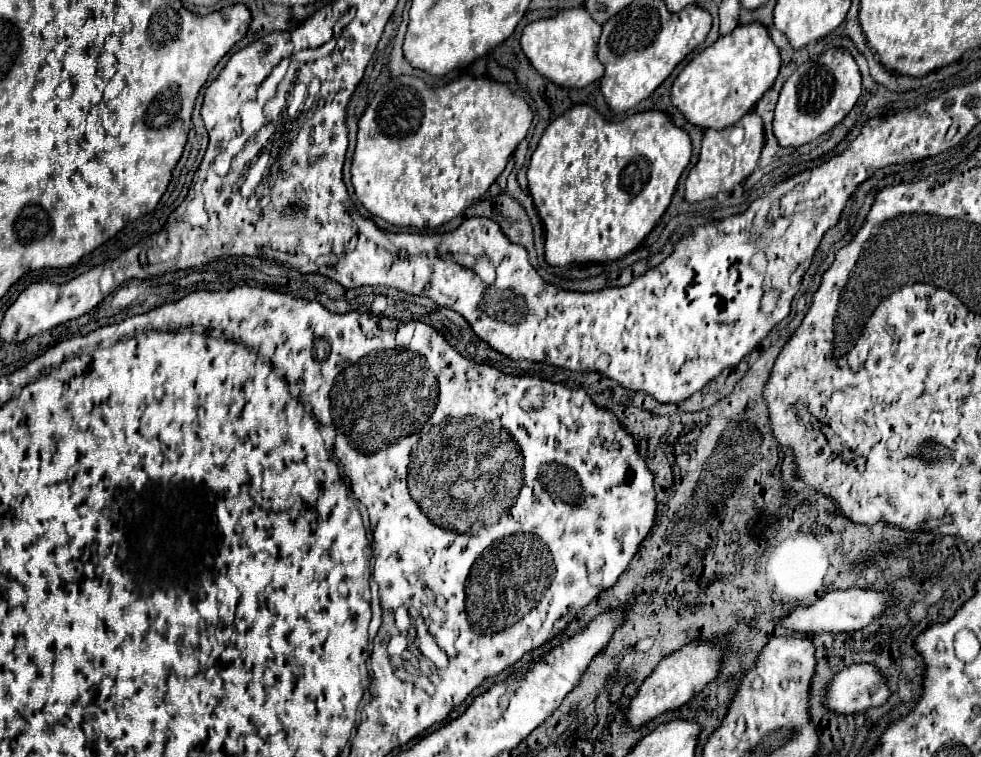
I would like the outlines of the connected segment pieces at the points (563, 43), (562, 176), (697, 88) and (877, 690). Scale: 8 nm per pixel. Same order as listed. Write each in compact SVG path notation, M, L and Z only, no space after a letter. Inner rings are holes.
M583 6L559 10L555 16L531 22L523 28L521 48L533 68L563 88L585 88L603 76L603 64L597 58L601 24L597 24Z
M577 104L553 120L531 156L527 180L545 228L545 258L553 266L619 260L635 250L667 210L677 180L691 160L691 138L665 112L647 110L621 122L605 120L593 106Z
M761 22L737 26L731 34L719 36L715 44L699 52L681 70L671 88L671 102L691 124L703 130L723 130L753 110L757 100L773 86L779 68L779 50L773 44L767 28Z
M853 664L833 676L827 708L837 714L855 714L877 708L889 700L887 678L873 664Z

